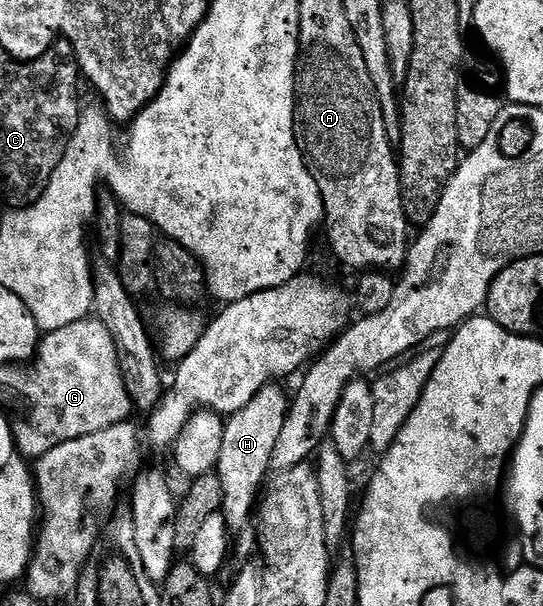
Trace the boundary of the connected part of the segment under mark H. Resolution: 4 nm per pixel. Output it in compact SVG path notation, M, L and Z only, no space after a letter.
M272 383L257 391L257 395L253 395L253 399L249 399L249 403L241 407L241 411L226 418L223 426L221 455L217 466L223 492L221 517L227 520L228 527L235 529L234 531L242 530L248 524L250 515L252 518L261 490L272 472L273 447L281 435L281 427L285 427L289 408L288 394L283 394L279 385L282 384Z

